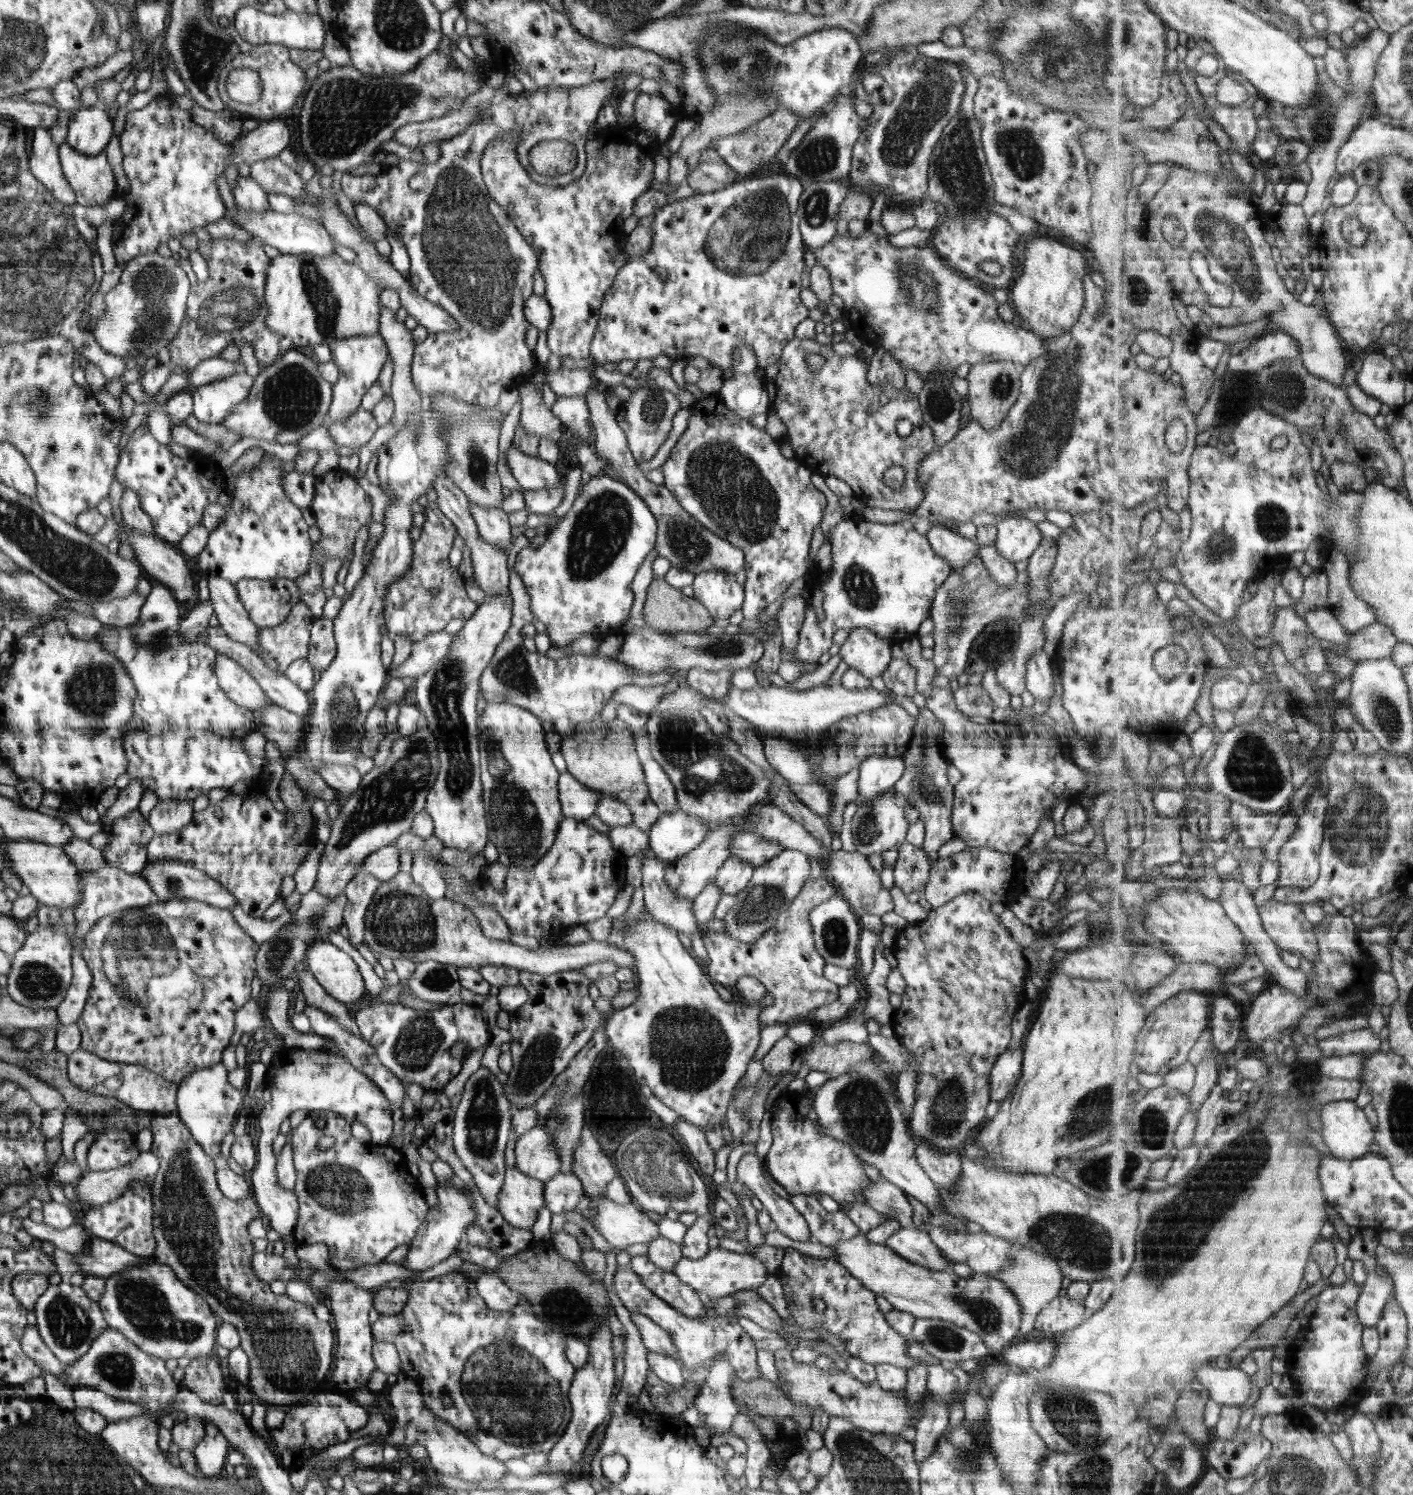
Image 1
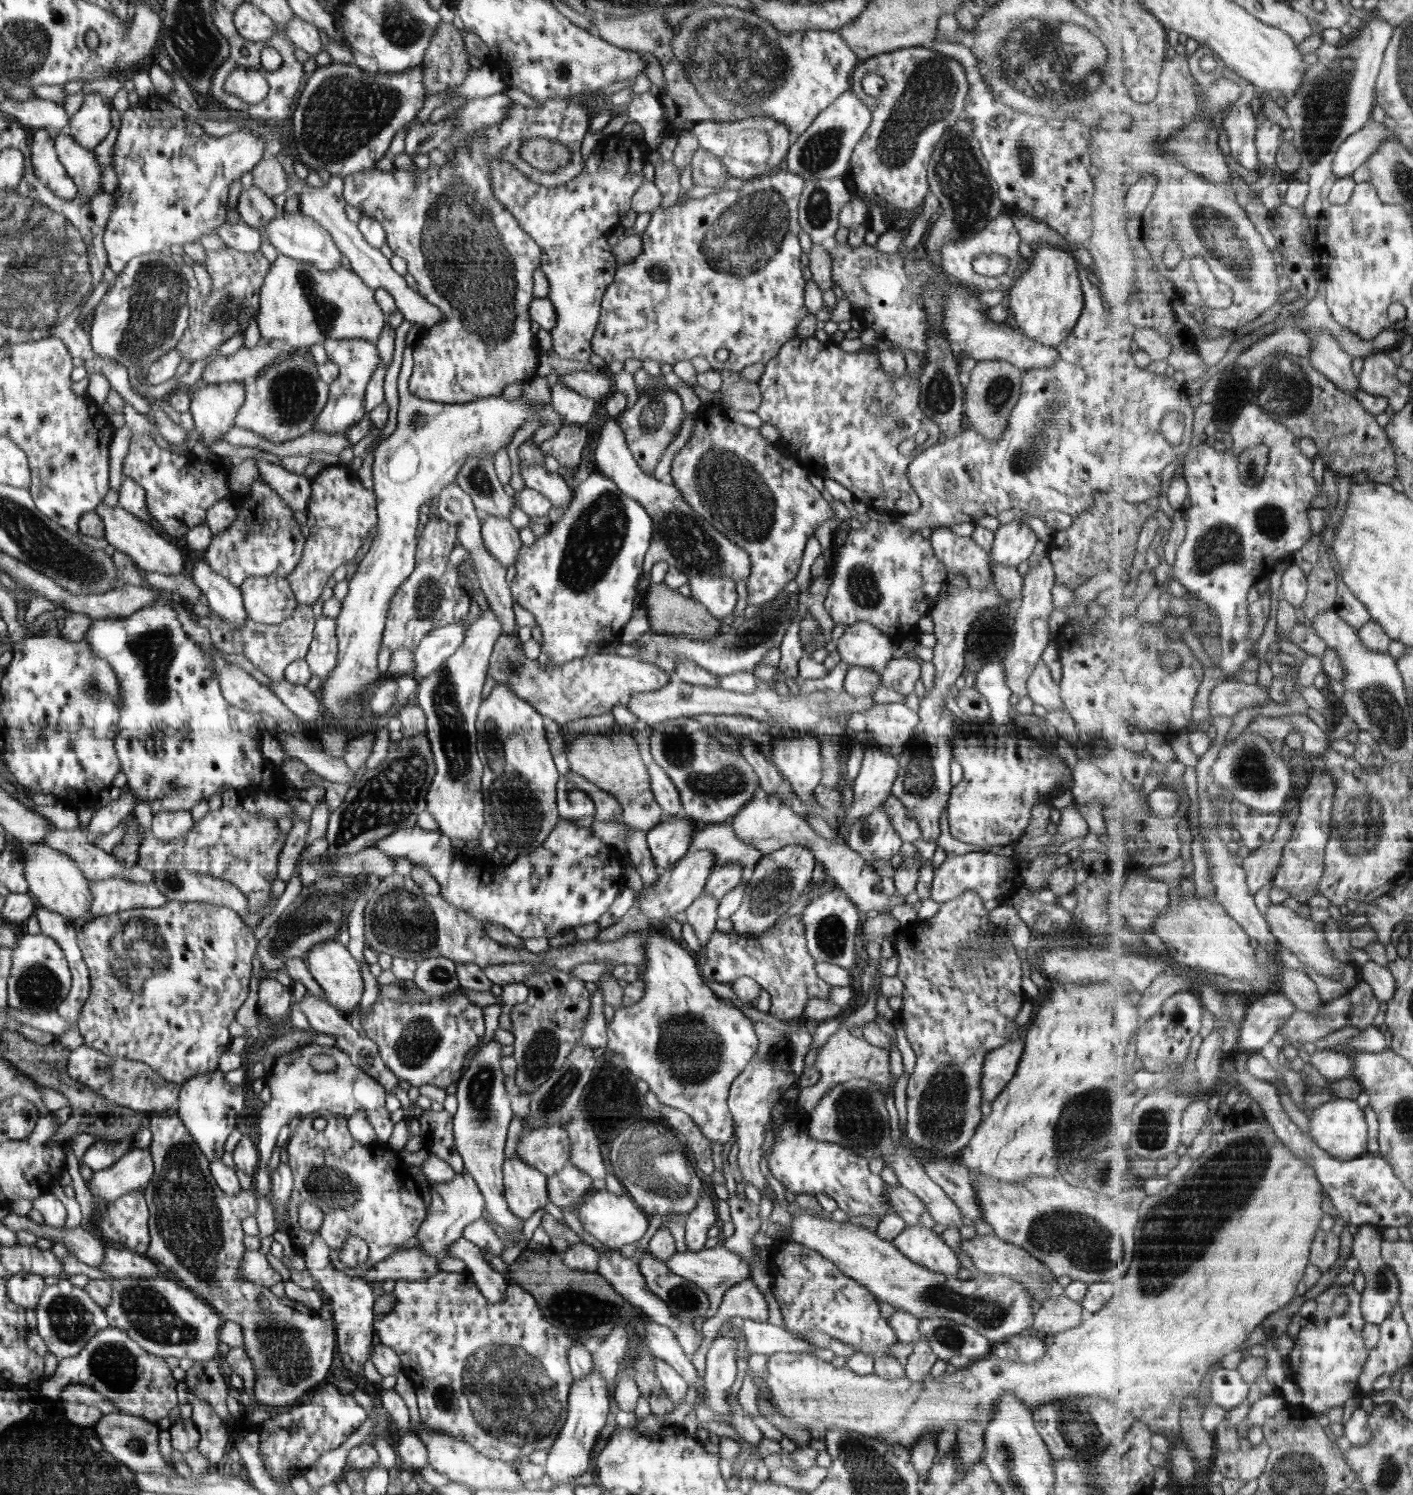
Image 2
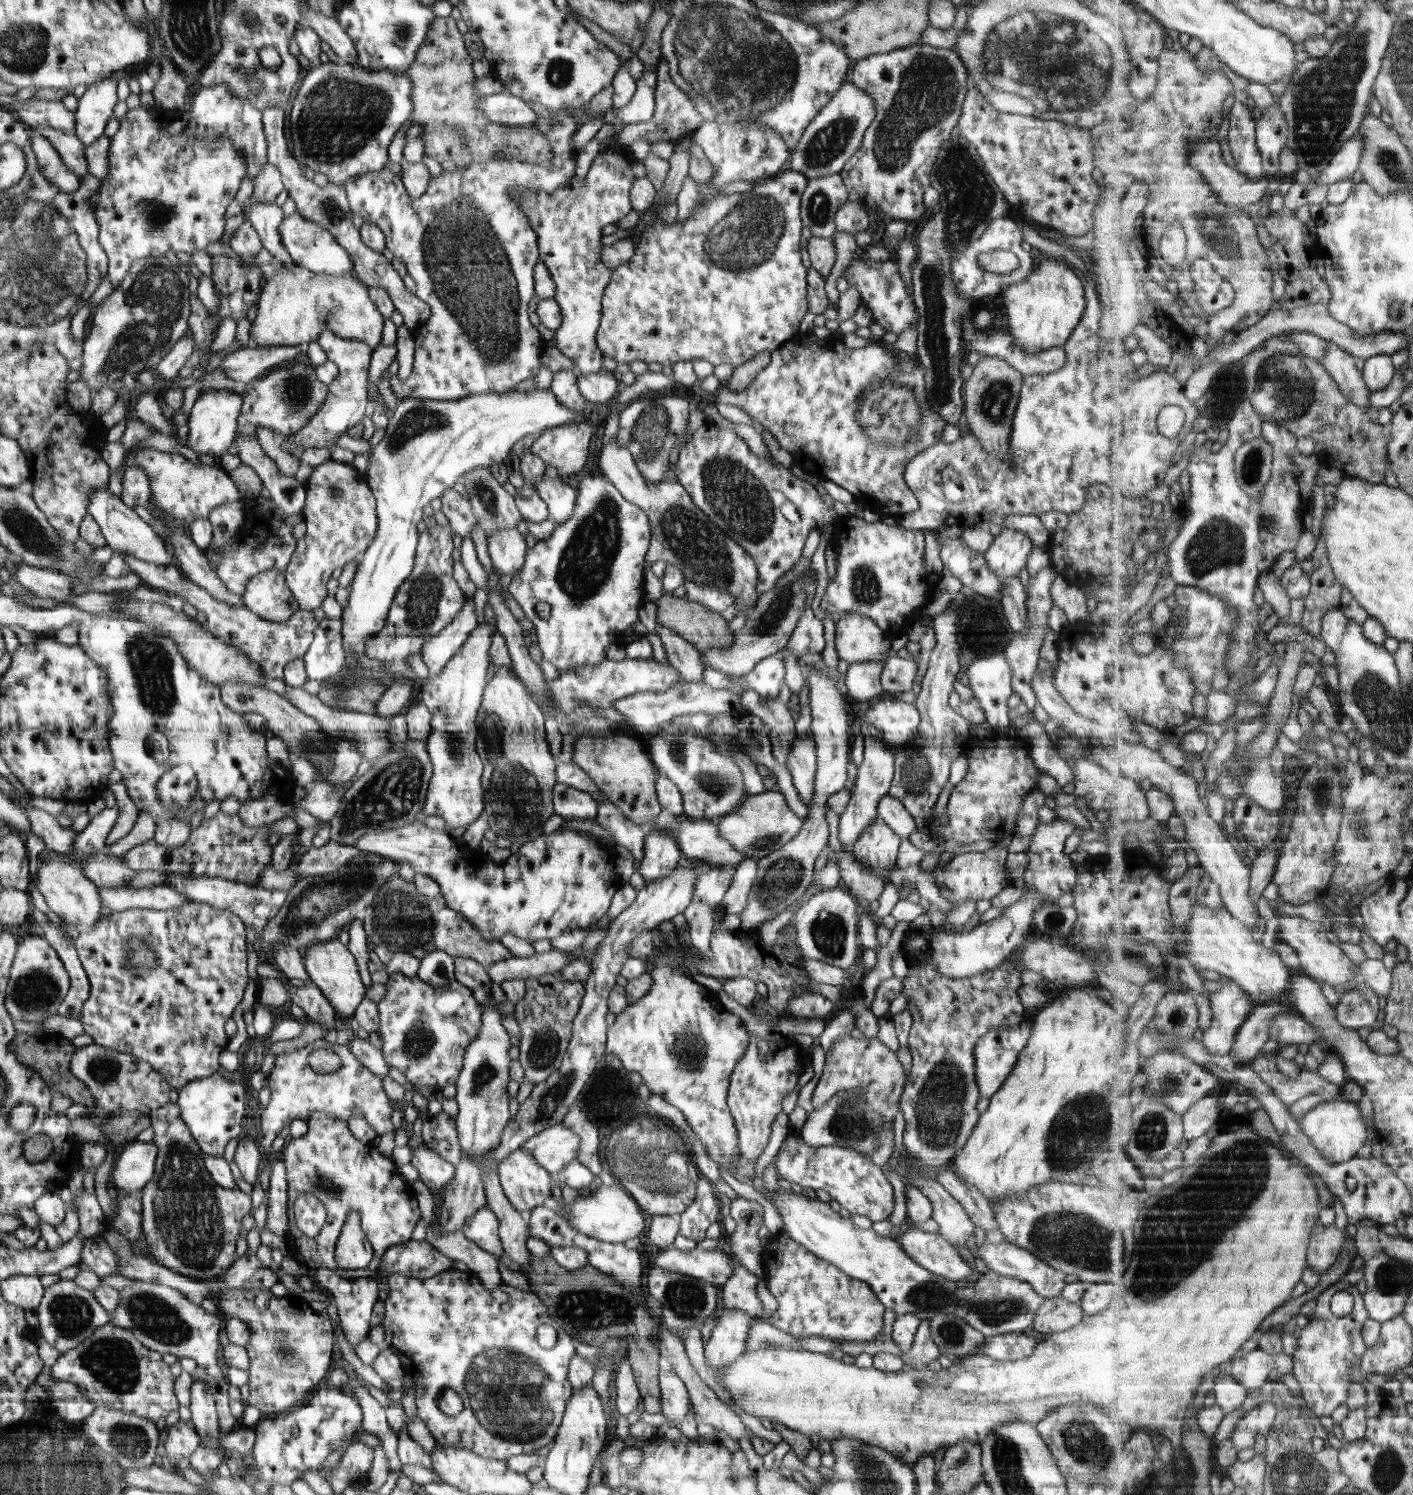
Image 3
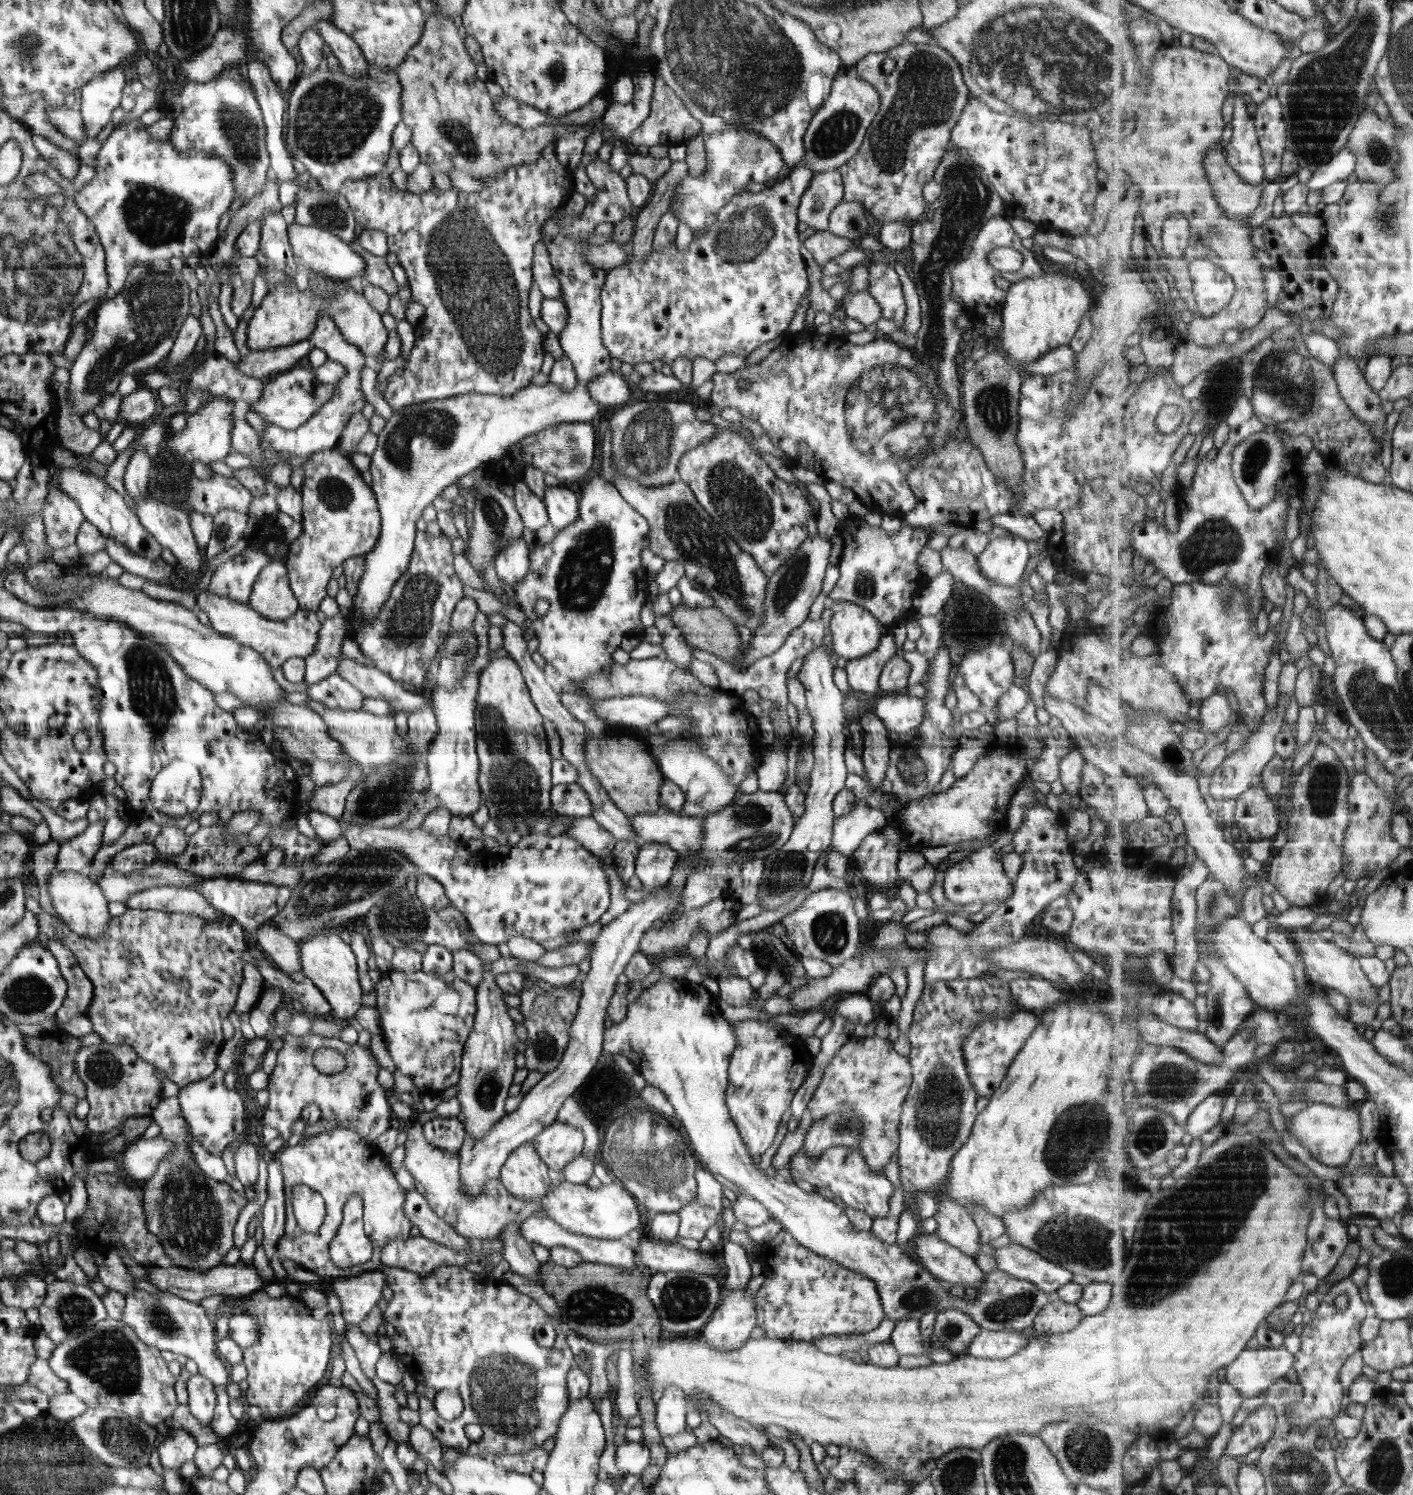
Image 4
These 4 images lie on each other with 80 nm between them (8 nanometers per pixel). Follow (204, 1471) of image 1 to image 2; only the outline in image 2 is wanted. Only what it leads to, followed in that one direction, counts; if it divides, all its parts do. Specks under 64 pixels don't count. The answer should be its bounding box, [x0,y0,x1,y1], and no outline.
[191,1396,232,1470]

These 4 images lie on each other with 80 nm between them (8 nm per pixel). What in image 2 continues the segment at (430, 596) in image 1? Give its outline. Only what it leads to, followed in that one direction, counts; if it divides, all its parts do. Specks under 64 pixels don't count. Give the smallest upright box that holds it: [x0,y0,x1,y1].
[380,516,472,653]

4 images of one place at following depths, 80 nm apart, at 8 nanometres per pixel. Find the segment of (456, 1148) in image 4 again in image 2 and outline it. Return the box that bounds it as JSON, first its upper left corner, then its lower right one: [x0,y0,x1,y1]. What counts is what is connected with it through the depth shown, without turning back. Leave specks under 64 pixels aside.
[418,1110,465,1173]

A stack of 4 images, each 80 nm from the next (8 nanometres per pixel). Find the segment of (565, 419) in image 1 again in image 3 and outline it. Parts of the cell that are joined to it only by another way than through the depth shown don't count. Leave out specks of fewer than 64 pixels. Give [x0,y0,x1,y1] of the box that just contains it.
[550,369,591,415]

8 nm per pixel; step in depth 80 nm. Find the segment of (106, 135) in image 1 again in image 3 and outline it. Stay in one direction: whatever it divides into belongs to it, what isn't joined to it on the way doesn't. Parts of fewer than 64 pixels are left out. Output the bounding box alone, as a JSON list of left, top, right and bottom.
[74,75,118,146]

